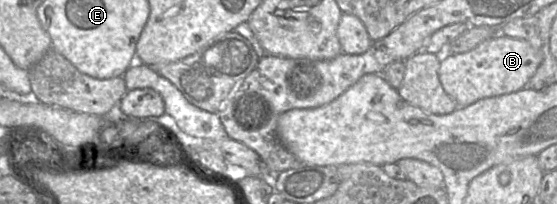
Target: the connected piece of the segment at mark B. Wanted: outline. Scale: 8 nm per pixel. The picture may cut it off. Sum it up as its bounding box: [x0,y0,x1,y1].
[439,34,541,108]

